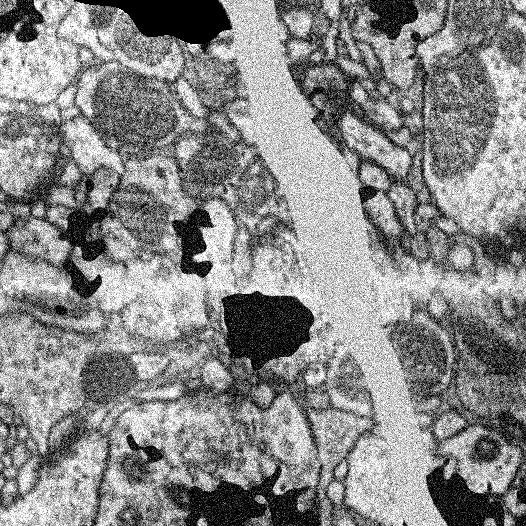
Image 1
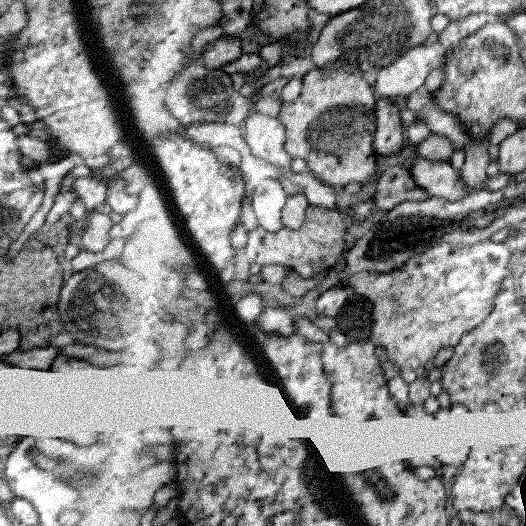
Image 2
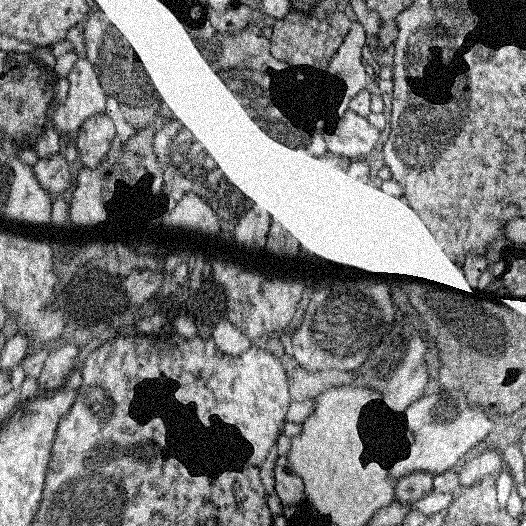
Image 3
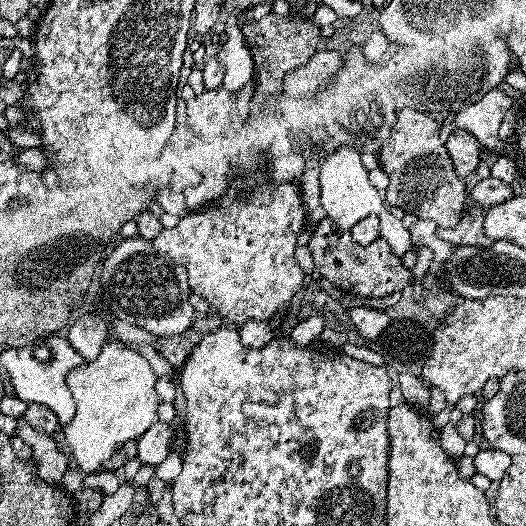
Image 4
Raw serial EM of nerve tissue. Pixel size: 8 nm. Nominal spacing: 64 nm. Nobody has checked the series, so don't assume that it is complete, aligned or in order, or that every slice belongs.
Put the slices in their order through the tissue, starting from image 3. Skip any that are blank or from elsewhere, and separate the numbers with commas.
3, 4, 1, 2

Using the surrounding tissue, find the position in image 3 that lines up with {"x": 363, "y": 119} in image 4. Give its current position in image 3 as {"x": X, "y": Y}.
{"x": 194, "y": 149}

